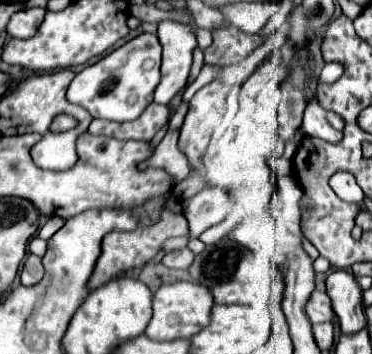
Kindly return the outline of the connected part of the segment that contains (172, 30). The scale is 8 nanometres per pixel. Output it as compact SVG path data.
M162 21L158 25L158 39L164 47L162 79L154 91L154 101L168 105L172 97L188 85L192 67L192 51L198 45L192 25L176 21Z

